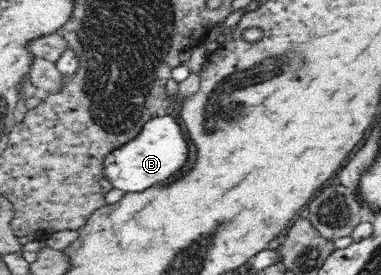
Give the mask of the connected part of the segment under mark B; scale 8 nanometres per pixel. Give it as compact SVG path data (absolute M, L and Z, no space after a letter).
M161 113L160 116L146 122L140 134L124 146L114 149L104 160L104 172L110 184L126 193L141 193L152 187L161 187L164 182L172 182L180 176L180 168L188 160L188 142L184 132L172 113Z

